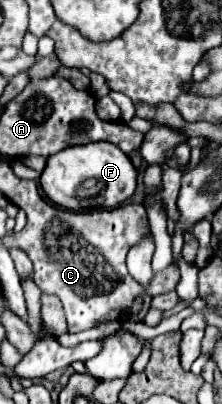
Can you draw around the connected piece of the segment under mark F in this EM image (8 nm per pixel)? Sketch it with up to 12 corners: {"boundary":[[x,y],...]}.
{"boundary":[[110,142],[46,158],[46,196],[66,210],[114,208],[138,172]]}

